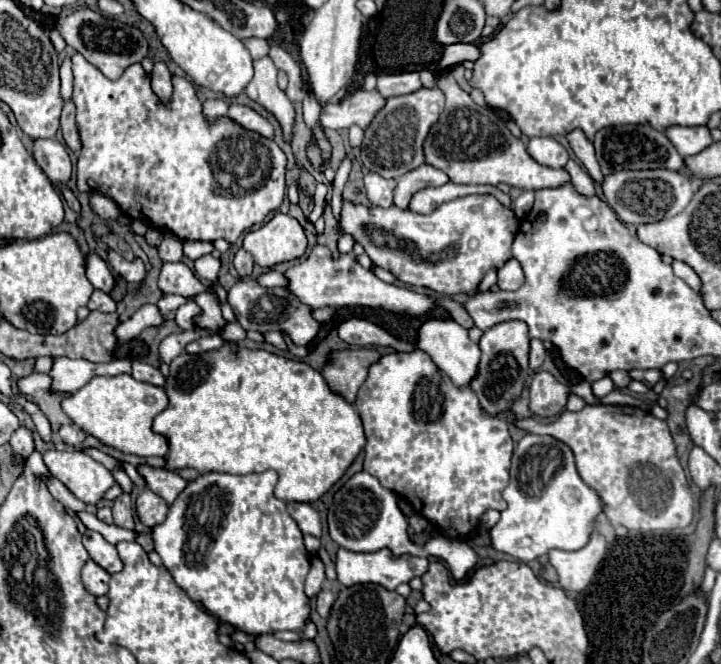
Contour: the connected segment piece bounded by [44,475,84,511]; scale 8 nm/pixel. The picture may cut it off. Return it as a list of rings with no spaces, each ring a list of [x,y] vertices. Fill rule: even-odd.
[[[50,475],[44,481],[48,485],[48,491],[54,495],[54,499],[58,499],[66,507],[66,511],[82,511],[84,509],[84,503],[80,499],[76,499],[56,477]]]

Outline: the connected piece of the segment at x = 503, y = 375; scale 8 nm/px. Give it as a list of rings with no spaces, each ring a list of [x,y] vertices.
[[[506,321],[490,327],[484,331],[480,339],[480,351],[482,359],[478,363],[478,373],[470,381],[470,389],[476,393],[480,401],[480,409],[490,415],[498,417],[504,413],[504,409],[510,409],[522,395],[526,387],[526,379],[530,375],[530,365],[528,365],[528,327],[522,321]]]

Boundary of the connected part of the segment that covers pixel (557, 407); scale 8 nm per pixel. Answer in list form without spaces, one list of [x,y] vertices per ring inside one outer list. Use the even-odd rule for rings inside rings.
[[[538,371],[530,385],[530,411],[540,417],[552,417],[564,411],[568,393],[576,393],[586,399],[586,403],[598,403],[590,391],[590,383],[582,381],[578,385],[566,387],[558,383],[548,371]]]

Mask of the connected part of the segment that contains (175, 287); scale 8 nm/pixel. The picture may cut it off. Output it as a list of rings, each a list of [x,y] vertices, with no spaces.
[[[164,263],[158,279],[158,287],[164,295],[182,295],[182,297],[194,297],[208,289],[196,275],[194,271],[180,263]]]

